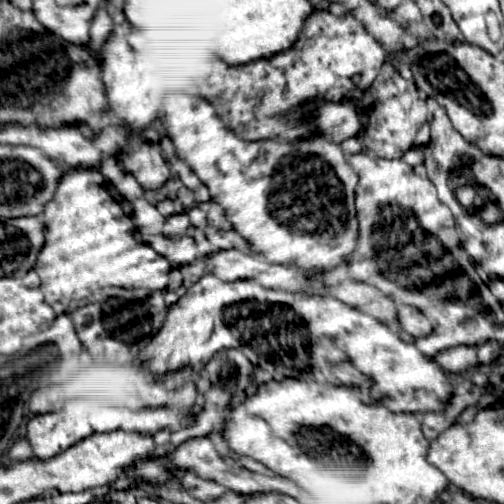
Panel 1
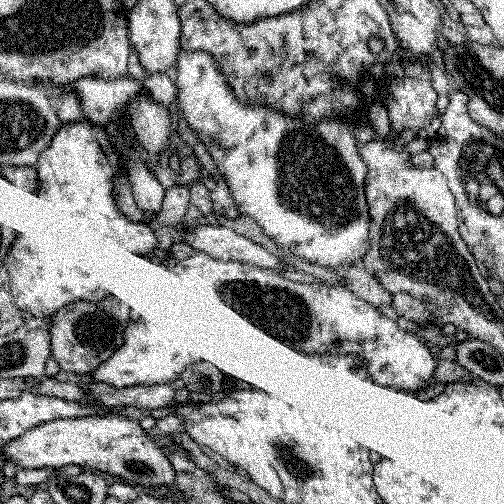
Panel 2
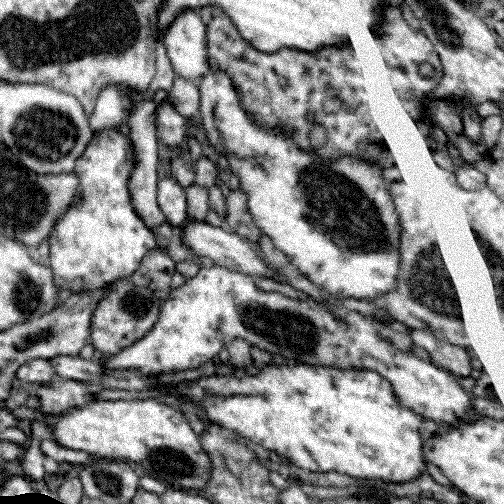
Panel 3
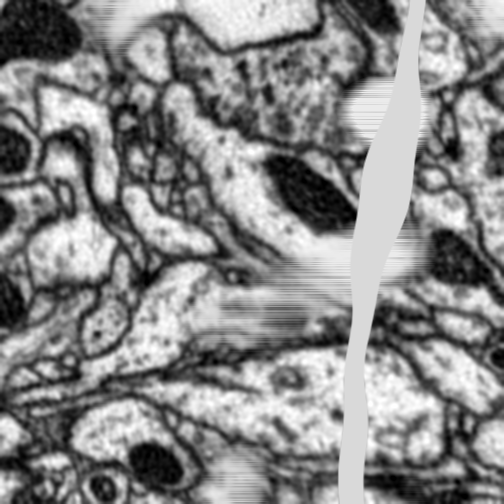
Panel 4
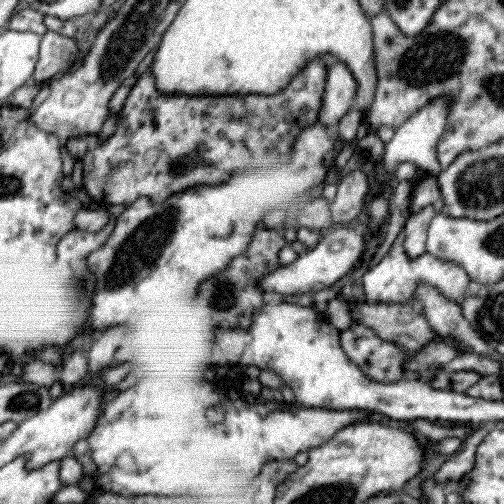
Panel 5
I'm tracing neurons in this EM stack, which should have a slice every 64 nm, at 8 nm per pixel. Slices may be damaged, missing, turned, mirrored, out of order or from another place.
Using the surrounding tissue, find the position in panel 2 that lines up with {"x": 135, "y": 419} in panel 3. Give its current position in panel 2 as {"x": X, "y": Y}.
{"x": 102, "y": 433}

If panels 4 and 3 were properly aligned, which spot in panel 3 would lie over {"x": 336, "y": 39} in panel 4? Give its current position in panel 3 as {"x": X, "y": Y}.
{"x": 408, "y": 57}

